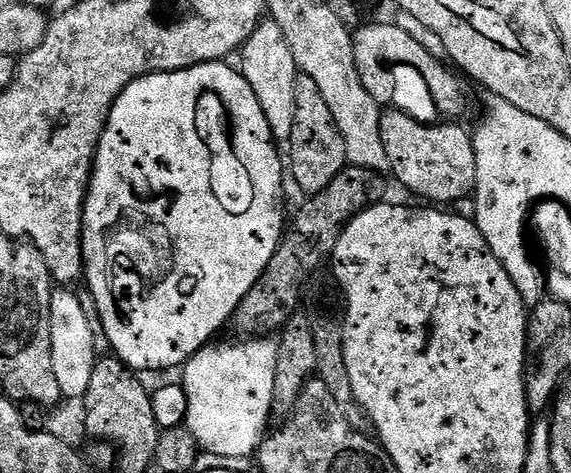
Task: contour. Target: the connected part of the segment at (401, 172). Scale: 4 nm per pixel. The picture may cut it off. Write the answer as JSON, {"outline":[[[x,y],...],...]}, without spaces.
{"outline":[[[391,108],[383,112],[380,119],[380,139],[384,139],[384,151],[388,151],[389,172],[406,189],[411,189],[418,197],[423,197],[426,203],[442,203],[438,201],[458,201],[461,197],[469,198],[476,183],[476,151],[474,139],[469,132],[458,126],[458,123],[426,123],[410,117],[401,109]]]}

